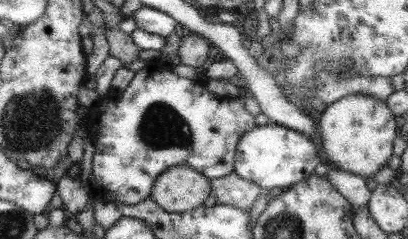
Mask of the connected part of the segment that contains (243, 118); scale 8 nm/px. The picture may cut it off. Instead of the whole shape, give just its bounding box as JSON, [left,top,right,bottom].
[90,60,255,205]

